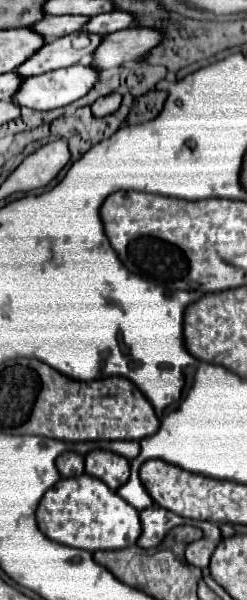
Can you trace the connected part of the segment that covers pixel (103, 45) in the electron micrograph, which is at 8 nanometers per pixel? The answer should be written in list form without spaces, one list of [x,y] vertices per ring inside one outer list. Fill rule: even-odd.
[[[126,28],[102,38],[94,50],[92,68],[108,70],[124,62],[142,58],[160,42],[160,32],[148,32],[148,28]]]

